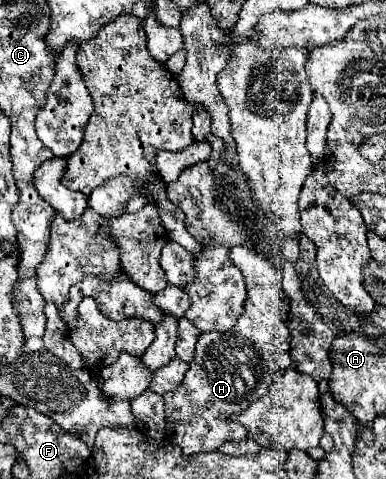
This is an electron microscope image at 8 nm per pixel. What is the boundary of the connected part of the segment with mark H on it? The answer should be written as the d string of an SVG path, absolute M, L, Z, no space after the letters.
M240 245L230 249L234 265L242 271L248 299L238 323L226 333L202 333L196 343L196 353L184 383L178 391L166 393L166 437L180 445L184 455L216 451L228 439L238 441L248 437L248 431L238 423L228 423L220 415L246 411L250 403L260 399L268 387L292 365L288 355L288 299L282 289L282 277L254 249Z

